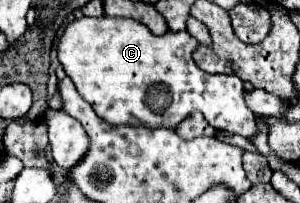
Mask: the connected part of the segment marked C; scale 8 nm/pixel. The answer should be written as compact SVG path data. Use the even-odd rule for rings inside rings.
M102 16L102 18L78 18L74 22L70 22L58 42L58 60L64 68L64 72L72 78L76 90L80 92L80 96L92 104L92 108L96 110L96 114L100 118L104 118L108 124L114 124L114 126L120 126L120 124L128 124L128 126L148 126L148 128L160 128L160 126L168 126L168 128L176 128L192 110L202 110L202 114L207 122L214 128L214 130L224 130L230 132L230 134L240 134L244 138L252 138L258 134L258 124L254 120L254 114L248 110L248 106L244 104L244 88L242 88L242 82L238 82L236 76L226 76L226 74L208 74L204 70L200 70L194 60L192 60L192 52L196 50L198 42L196 38L192 38L186 30L182 32L166 32L164 36L154 36L144 24L136 22L136 20L130 20L130 18L112 18L112 16Z

